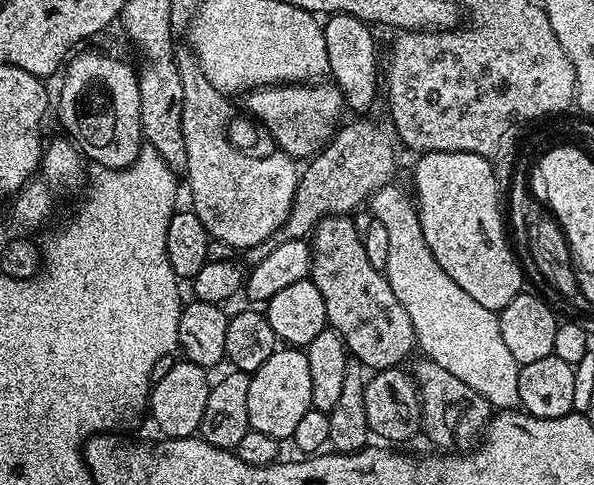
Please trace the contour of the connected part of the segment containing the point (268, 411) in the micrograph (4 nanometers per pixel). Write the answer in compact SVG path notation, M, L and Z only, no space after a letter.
M280 346L277 347L274 354L270 354L270 358L266 358L266 362L262 362L262 366L258 366L258 370L251 373L252 381L250 382L250 394L246 394L246 410L248 411L249 429L258 434L270 434L270 438L281 442L291 441L294 430L298 427L298 421L302 419L306 413L313 411L312 399L310 398L310 362L308 361L307 351L301 350L296 346Z

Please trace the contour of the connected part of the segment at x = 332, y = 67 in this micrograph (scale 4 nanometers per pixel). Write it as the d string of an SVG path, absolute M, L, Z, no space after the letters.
M332 14L323 21L326 38L326 58L328 76L331 83L340 89L344 103L356 114L368 114L373 111L372 103L376 100L376 83L382 80L382 64L376 61L376 40L372 37L373 29L357 16Z

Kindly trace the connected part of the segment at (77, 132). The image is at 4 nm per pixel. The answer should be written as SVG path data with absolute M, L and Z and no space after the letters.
M78 52L67 61L62 72L60 124L93 165L130 166L140 157L142 147L139 75L126 61L108 52Z

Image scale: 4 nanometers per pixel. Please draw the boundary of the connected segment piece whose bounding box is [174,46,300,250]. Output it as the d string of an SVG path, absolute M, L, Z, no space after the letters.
M177 47L174 59L178 66L179 80L182 82L182 134L186 142L187 166L184 175L192 192L191 211L193 211L211 239L226 242L233 250L250 248L270 237L286 221L291 210L293 196L297 188L299 167L288 153L274 150L272 154L258 156L242 151L228 140L227 125L234 110L231 100L225 93L218 91L206 78L205 70L191 47Z

